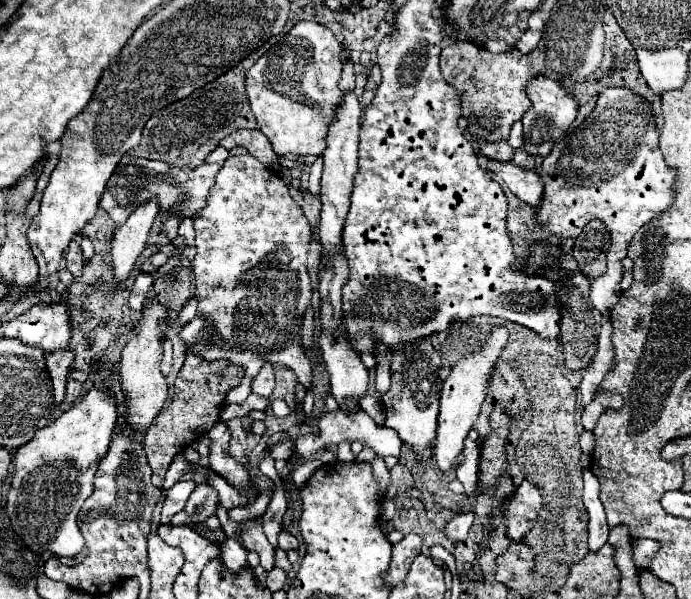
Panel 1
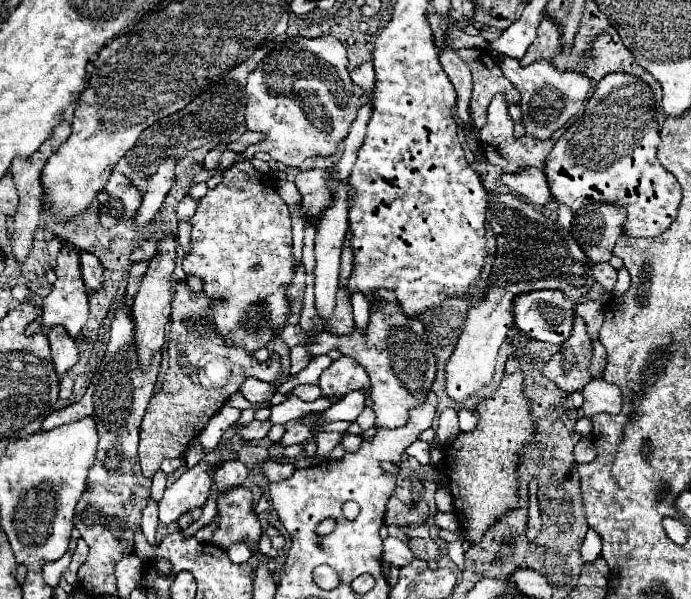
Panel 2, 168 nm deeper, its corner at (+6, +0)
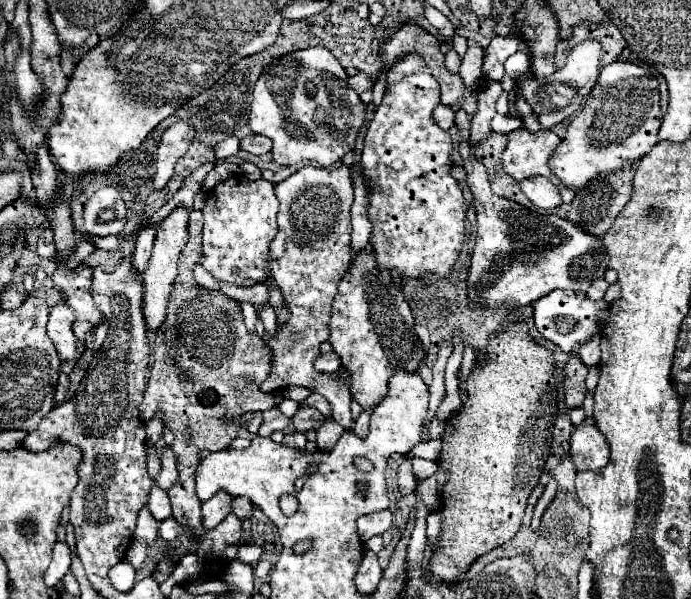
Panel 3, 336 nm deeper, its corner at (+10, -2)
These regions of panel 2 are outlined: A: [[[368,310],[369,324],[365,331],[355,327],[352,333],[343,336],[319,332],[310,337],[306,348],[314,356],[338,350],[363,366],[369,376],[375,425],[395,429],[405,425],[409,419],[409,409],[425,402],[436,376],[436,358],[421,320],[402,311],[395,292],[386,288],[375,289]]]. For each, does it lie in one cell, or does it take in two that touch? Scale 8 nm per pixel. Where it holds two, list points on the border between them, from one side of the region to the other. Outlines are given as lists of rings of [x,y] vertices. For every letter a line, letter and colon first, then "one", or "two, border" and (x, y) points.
A: one

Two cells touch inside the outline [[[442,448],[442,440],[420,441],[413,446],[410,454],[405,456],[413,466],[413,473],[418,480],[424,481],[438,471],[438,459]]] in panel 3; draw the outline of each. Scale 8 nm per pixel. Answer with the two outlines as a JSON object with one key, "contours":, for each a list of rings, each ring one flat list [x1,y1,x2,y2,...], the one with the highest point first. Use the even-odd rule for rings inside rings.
{"contours":[[[427,440,420,441,413,446,410,454,416,456,416,458,425,458,430,461,438,462,440,452,442,448,442,440]],[[407,454,405,457,410,460,410,463,413,466,412,471,420,481,424,481,425,479,428,479,428,477,433,476,439,469,438,462,430,461,425,458,416,458,416,456,412,454]]]}

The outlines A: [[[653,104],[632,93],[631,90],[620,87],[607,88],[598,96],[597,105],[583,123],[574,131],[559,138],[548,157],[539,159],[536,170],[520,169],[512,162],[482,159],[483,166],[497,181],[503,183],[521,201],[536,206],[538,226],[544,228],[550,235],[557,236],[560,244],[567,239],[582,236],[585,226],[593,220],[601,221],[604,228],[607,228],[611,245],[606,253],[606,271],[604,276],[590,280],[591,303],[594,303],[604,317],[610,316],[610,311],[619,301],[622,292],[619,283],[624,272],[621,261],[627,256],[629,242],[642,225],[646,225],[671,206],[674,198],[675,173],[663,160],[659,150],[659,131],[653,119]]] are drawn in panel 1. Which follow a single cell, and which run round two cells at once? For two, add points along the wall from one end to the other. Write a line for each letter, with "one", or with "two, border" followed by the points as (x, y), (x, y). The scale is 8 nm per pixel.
A: two, border (536, 170), (542, 183), (542, 197), (536, 206)

